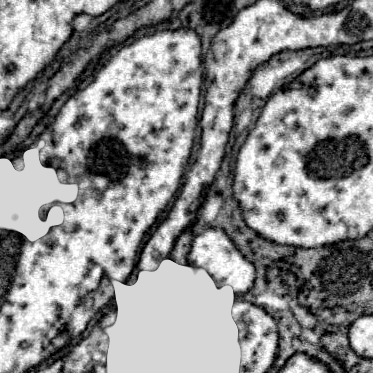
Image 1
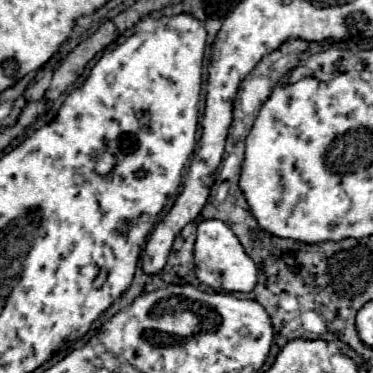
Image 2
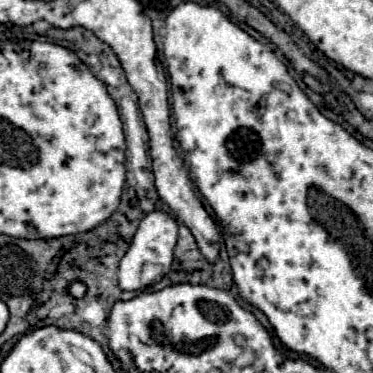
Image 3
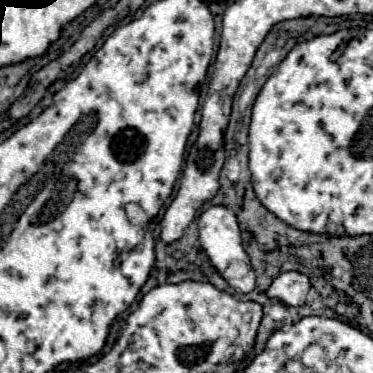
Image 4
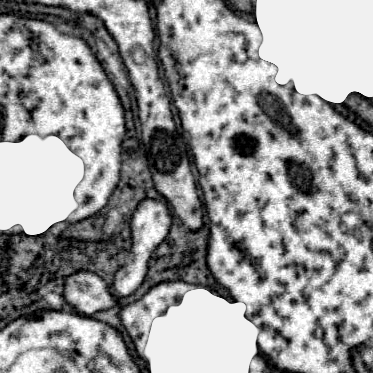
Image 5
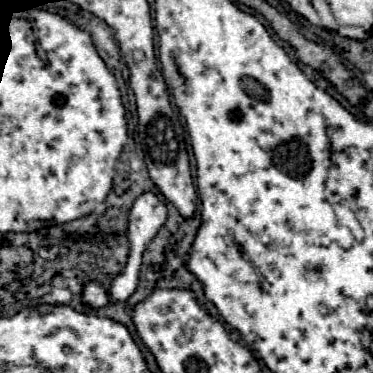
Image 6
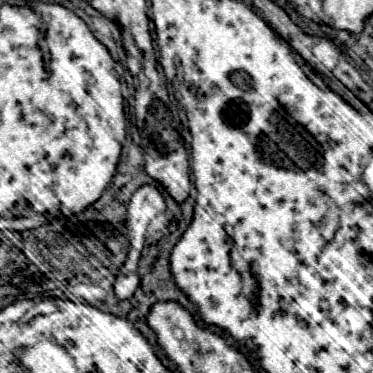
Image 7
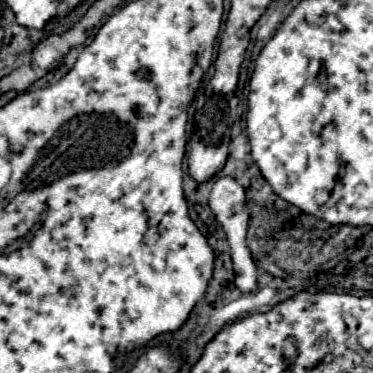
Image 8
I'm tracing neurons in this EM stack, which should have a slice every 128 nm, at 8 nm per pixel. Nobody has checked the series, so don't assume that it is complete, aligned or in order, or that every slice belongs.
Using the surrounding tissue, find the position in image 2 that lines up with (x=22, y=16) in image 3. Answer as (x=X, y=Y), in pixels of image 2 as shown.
(x=350, y=16)

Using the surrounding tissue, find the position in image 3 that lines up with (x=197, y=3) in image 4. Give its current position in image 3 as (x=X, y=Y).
(x=175, y=3)

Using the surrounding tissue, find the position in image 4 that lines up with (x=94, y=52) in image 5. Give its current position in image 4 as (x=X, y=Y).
(x=278, y=52)

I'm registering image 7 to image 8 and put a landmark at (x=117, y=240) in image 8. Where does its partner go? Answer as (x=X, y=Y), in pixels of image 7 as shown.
(x=255, y=240)

